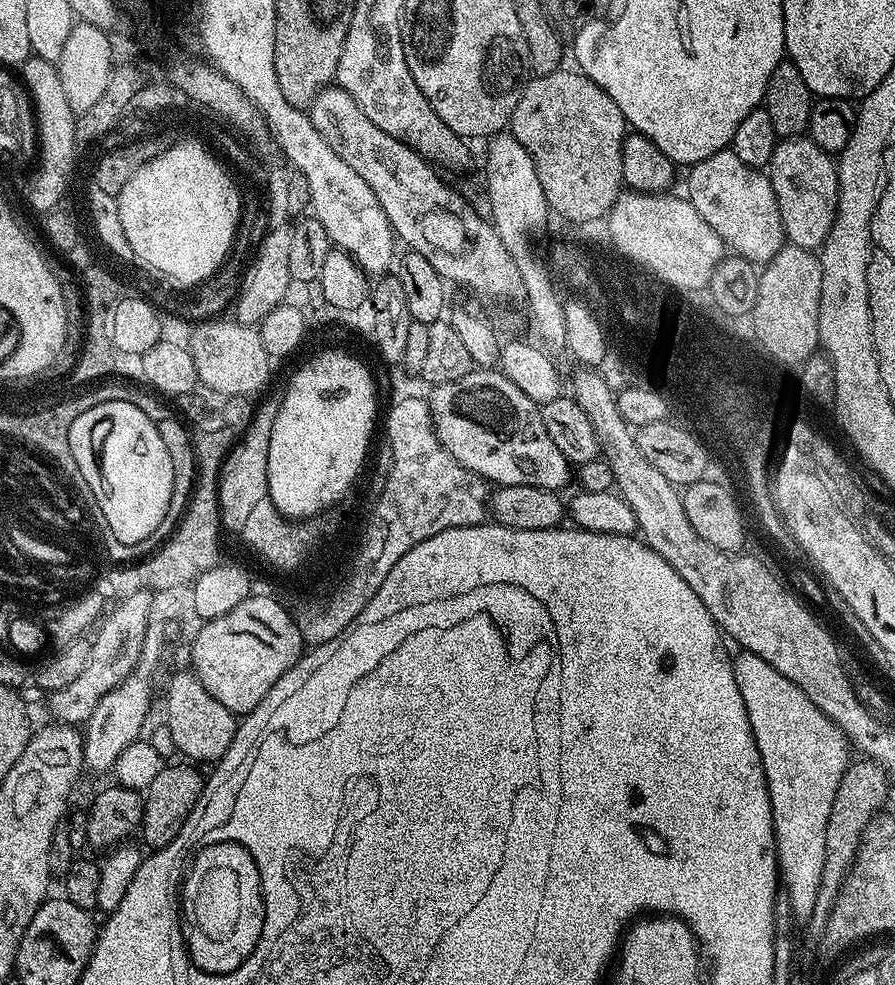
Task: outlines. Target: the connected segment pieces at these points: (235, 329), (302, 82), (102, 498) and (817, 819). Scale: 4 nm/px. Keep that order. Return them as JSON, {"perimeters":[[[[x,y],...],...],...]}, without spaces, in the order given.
{"perimeters":[[[[213,318],[197,323],[193,328],[196,329],[186,344],[196,364],[197,379],[203,377],[213,388],[224,392],[258,394],[267,386],[270,357],[255,327],[240,324],[235,318]]],[[[306,6],[304,16],[296,16],[296,20],[304,20],[304,24],[300,24],[300,28],[288,28],[292,36],[280,36],[280,22],[275,22],[274,64],[278,84],[286,100],[296,108],[305,109],[311,105],[313,97],[335,79],[345,36],[342,30],[322,30],[312,24],[306,14]]],[[[127,399],[107,400],[90,406],[90,410],[78,414],[76,420],[76,460],[78,470],[96,499],[99,519],[104,519],[105,529],[112,533],[117,542],[130,545],[141,538],[150,538],[158,522],[162,522],[166,506],[170,506],[170,494],[174,490],[174,468],[170,463],[170,453],[162,443],[154,422],[150,422],[150,418],[146,418],[146,414],[142,414],[142,410],[138,410],[138,406]]],[[[737,651],[730,663],[734,682],[742,694],[742,702],[746,706],[746,714],[750,722],[750,730],[754,734],[754,742],[758,746],[760,761],[764,767],[764,780],[768,784],[768,801],[772,807],[772,834],[776,849],[778,880],[782,892],[788,895],[786,901],[793,917],[811,913],[818,893],[819,879],[822,878],[823,858],[825,855],[826,820],[834,803],[835,791],[850,763],[850,745],[844,732],[834,721],[826,718],[802,690],[790,678],[782,678],[774,666],[762,662],[758,654]]]]}

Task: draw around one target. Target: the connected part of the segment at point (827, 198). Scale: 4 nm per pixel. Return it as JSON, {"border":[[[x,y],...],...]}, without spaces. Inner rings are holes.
{"border":[[[807,135],[789,136],[781,139],[774,146],[766,169],[768,181],[778,202],[778,214],[782,218],[782,226],[787,243],[813,250],[819,249],[830,232],[833,218],[836,217],[837,178],[836,160],[829,153],[824,152]]]}

